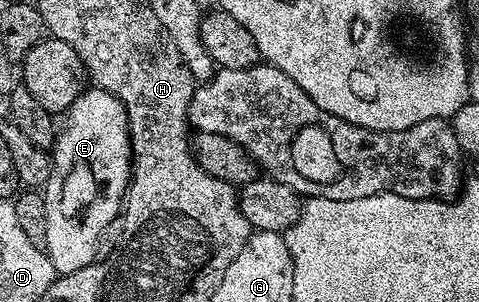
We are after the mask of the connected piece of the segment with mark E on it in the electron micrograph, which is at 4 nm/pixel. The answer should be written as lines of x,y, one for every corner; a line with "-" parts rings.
88,87
72,103
72,107
67,109
64,114
66,126
61,126
60,132
55,136
54,148
52,150
52,160
50,163
50,177
47,178
44,186
44,196
46,199
46,210
48,211
48,235
46,236
45,252
50,255
50,262
55,274
75,273
84,267
94,264
98,257
98,240
100,235
106,232
108,223
112,223
114,217
119,216
120,210
124,205
124,198
127,189
130,187
132,176
132,150
130,148
130,125
126,121
126,109
122,106
122,101
116,99
108,91
97,87

